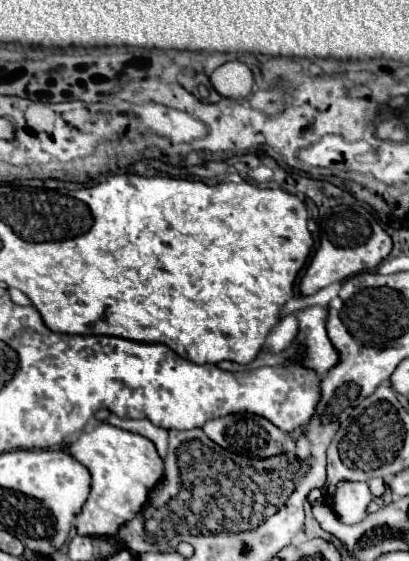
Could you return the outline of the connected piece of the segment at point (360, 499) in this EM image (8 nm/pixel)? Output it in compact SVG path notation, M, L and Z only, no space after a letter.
M341 480L337 484L335 494L331 496L331 506L341 522L355 524L367 516L365 508L371 500L373 500L373 496L371 496L369 486L365 482Z

